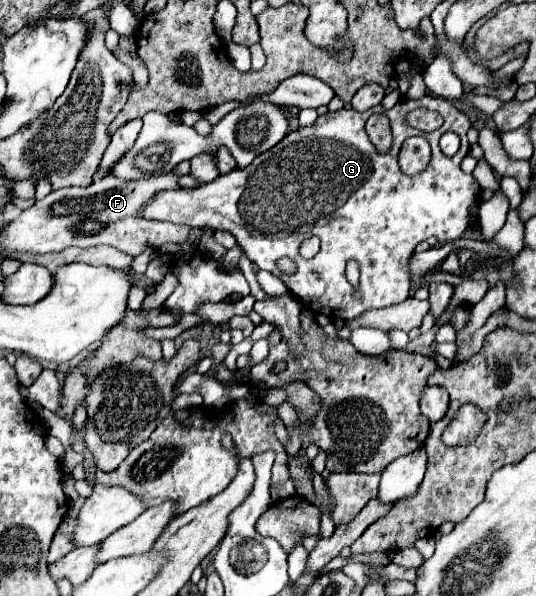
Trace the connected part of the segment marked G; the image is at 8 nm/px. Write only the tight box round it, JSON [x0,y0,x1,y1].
[141,95,481,321]

